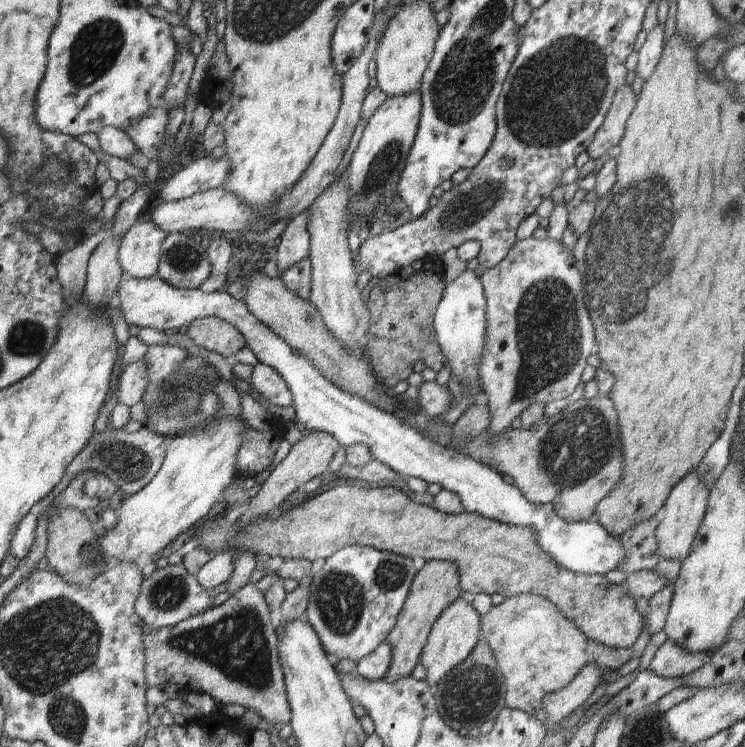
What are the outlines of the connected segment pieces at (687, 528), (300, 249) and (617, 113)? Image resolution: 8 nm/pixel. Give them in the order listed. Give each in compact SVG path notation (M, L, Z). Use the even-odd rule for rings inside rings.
M696 471L688 472L686 478L682 478L679 484L674 486L659 515L659 524L655 531L658 554L660 554L662 561L670 559L682 561L690 554L690 546L694 542L694 536L698 534L704 516L706 516L708 498L709 490L698 478Z
M309 210L300 212L288 222L286 230L280 236L276 262L280 277L290 266L308 258L310 250L310 234L308 234Z
M627 83L616 90L612 106L605 116L604 123L598 128L592 144L588 146L588 154L592 159L606 157L616 152L637 102L633 89Z

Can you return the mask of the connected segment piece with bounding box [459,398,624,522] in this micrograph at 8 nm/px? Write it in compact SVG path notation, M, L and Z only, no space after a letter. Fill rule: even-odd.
M610 398L581 399L558 415L548 418L536 430L506 430L500 436L490 436L488 431L464 442L461 453L493 469L502 477L511 476L522 495L534 504L550 504L555 514L566 521L587 522L593 515L598 502L606 498L618 480L622 478L622 444L618 442L618 420Z

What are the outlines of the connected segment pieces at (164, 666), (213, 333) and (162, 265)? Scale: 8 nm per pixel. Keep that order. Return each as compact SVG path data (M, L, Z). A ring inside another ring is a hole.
M251 583L232 593L224 604L213 607L204 614L192 616L176 626L151 628L143 623L141 638L146 660L146 690L154 686L164 688L167 684L176 684L184 692L191 691L192 688L208 694L220 709L229 704L238 704L247 710L258 712L266 723L285 726L291 720L291 710L281 673L277 634L277 620L266 603L264 594Z
M222 318L194 320L184 331L196 346L233 360L234 355L246 346L246 338L238 328Z
M172 233L161 247L157 277L176 289L199 288L212 268L206 250L193 238Z

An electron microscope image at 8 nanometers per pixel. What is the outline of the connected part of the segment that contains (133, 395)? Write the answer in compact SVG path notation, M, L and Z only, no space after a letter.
M138 360L129 364L120 376L118 386L118 402L123 406L130 407L142 401L142 396L148 386L148 366L146 360Z

